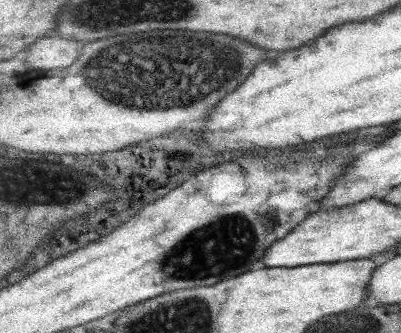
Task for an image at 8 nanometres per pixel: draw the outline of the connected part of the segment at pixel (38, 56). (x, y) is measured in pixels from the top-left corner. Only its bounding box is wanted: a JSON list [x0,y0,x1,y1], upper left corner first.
[25,37,86,70]

